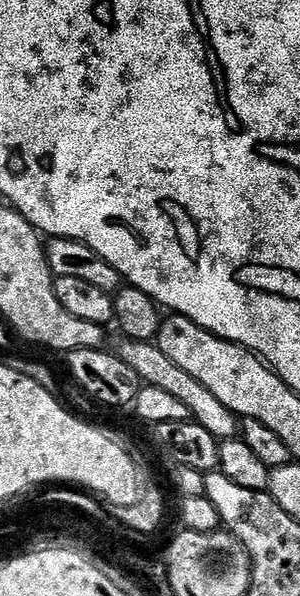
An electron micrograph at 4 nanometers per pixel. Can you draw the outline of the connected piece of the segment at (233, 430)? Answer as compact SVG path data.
M123 338L121 342L122 344L116 347L117 355L131 369L136 369L136 373L140 376L145 386L165 389L172 397L177 397L183 405L188 405L191 420L204 425L204 429L208 429L208 433L212 433L212 437L225 441L233 440L239 434L239 416L235 415L233 411L229 411L213 393L208 393L208 389L204 389L204 385L200 385L200 381L196 381L196 377L192 377L187 371L180 369L180 365L176 365L176 361L171 361L158 348L157 342L136 341L128 338Z

